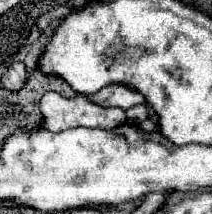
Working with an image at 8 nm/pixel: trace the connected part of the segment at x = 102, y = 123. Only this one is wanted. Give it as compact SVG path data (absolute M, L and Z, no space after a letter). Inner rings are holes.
M46 92L40 100L40 110L44 116L42 126L50 132L62 132L76 126L118 128L126 122L124 110L92 104L84 94L78 94L76 98L62 98L56 92Z

